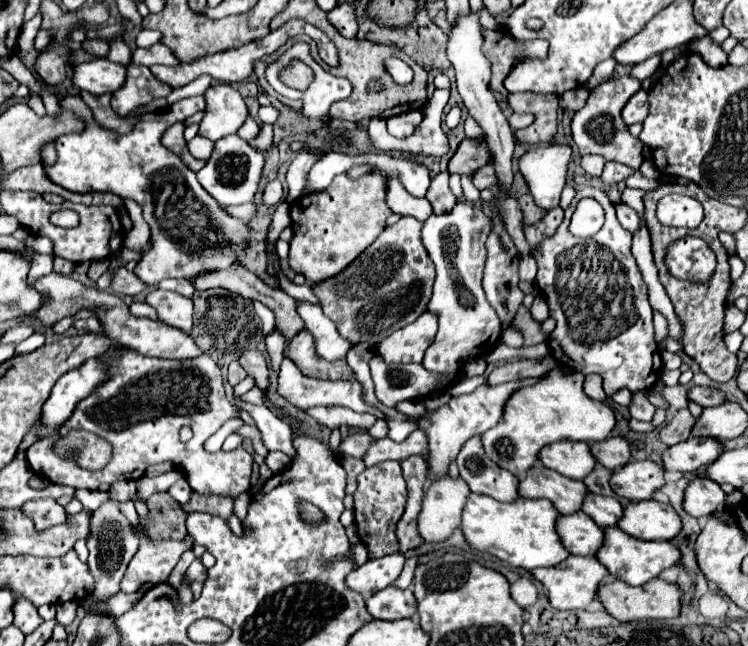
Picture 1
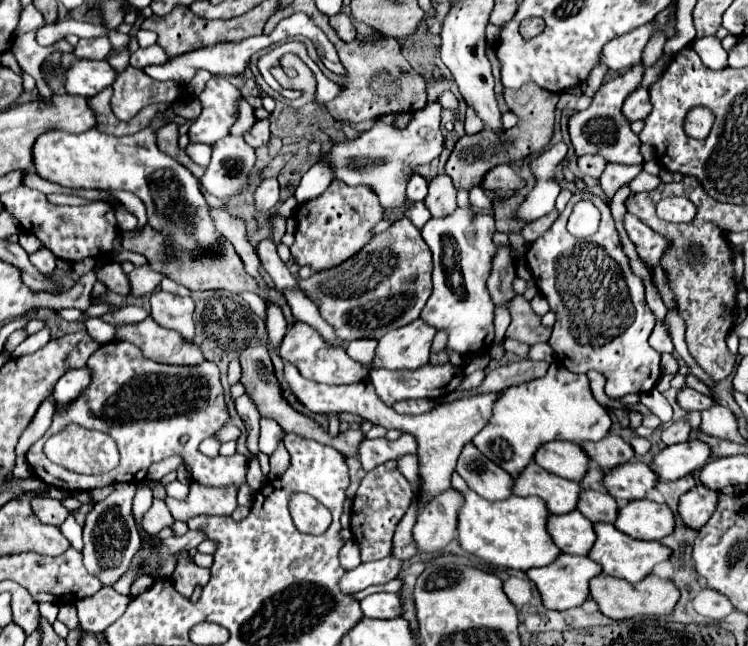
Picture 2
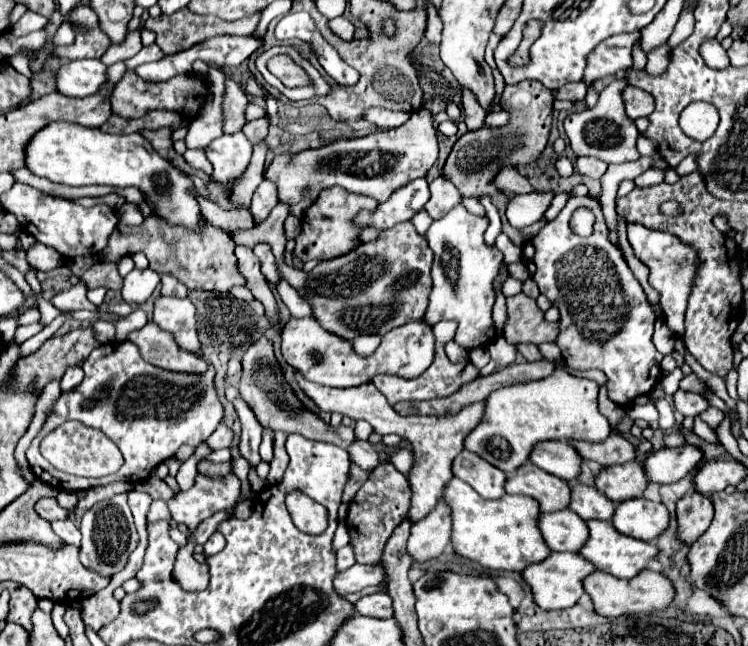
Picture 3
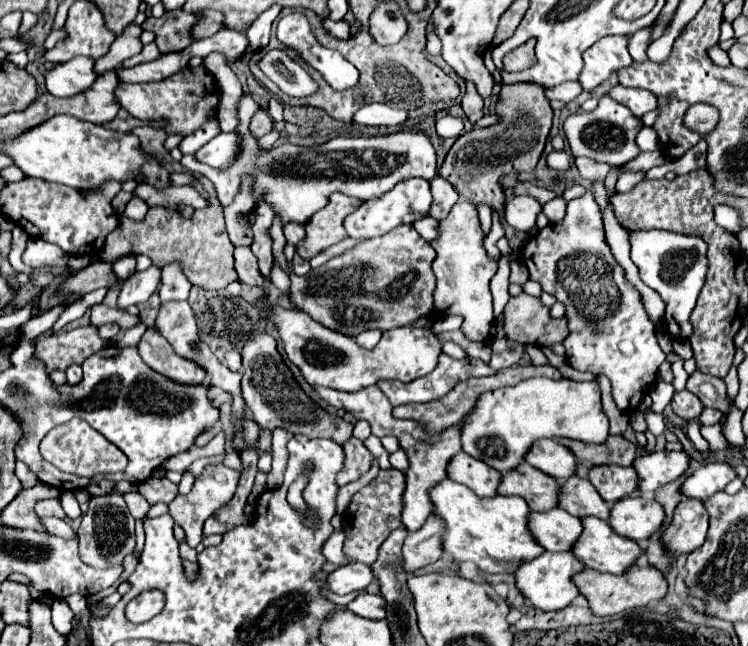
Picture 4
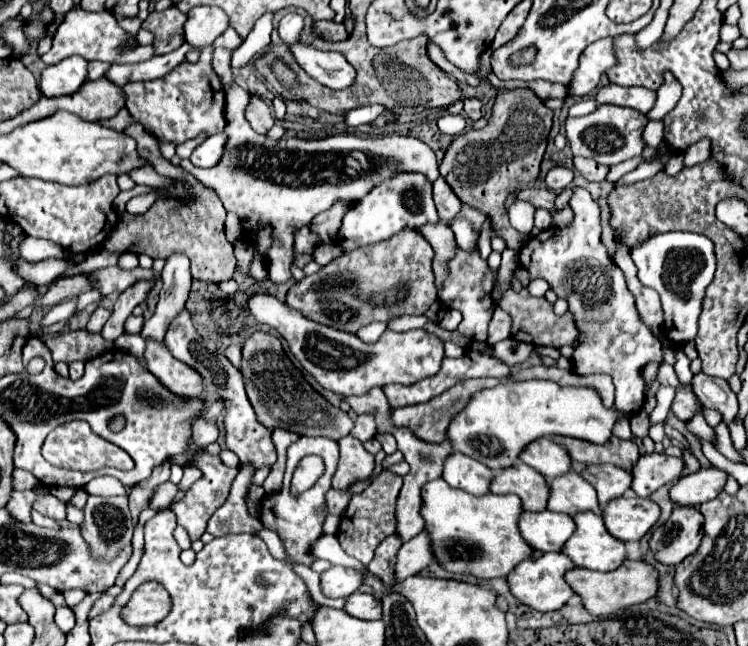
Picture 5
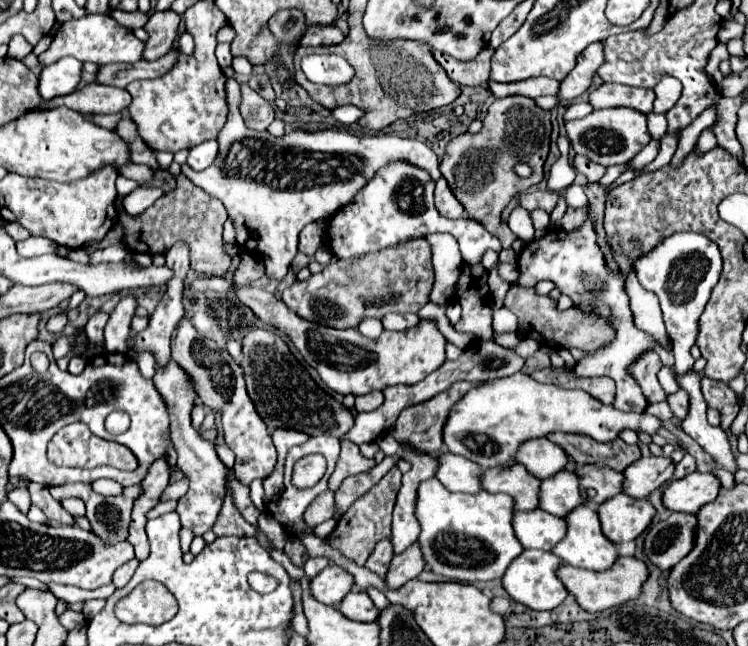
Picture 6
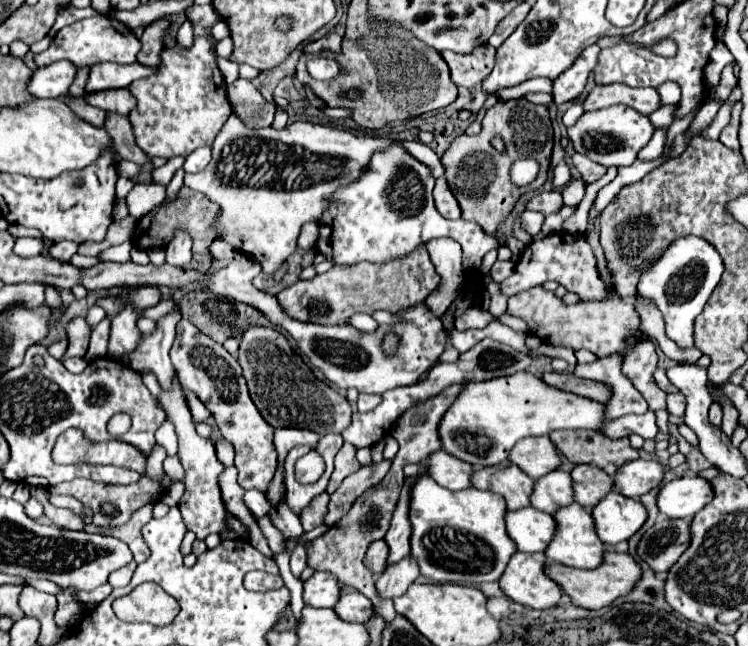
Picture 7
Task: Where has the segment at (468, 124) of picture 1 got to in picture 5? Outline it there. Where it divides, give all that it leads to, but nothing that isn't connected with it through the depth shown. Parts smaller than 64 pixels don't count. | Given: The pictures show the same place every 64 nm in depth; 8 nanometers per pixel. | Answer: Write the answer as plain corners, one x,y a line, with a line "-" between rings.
464,100
464,112
470,120
478,120
482,118
482,102
480,100

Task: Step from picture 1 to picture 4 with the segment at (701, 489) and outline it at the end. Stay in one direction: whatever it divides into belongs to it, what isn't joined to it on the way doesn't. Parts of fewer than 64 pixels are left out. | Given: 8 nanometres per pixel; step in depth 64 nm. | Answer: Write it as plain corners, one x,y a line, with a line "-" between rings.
686,498
676,510
670,526
664,530
660,542
670,558
680,558
682,554
690,554
706,540
708,530
708,512
704,502

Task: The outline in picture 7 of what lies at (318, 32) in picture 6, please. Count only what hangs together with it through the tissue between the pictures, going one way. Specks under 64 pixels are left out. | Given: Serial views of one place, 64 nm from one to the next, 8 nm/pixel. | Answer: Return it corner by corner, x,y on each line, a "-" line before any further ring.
326,34
324,38
312,42
312,44
306,44
306,48
322,48
322,50
330,50
334,54
340,54
340,44
342,44
342,36
338,34

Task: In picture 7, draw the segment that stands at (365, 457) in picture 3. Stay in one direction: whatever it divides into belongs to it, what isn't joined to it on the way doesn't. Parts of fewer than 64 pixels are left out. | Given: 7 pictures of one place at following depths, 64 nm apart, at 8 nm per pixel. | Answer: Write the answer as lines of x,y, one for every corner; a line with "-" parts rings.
344,444
344,446
340,448
340,452
336,454
336,468
334,468
334,472
332,472
332,478
330,478
330,484
328,484
326,492
328,492
328,494
334,494
336,488
340,486
340,482
342,482
348,474
356,472
358,468
360,468
360,462
356,460
356,450
352,448
352,444

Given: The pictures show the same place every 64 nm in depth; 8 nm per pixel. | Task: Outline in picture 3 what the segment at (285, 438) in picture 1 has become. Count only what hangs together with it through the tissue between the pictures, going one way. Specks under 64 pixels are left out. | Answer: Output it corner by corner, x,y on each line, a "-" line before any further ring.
264,430
262,444
260,444
260,456
264,462
272,460
272,430

